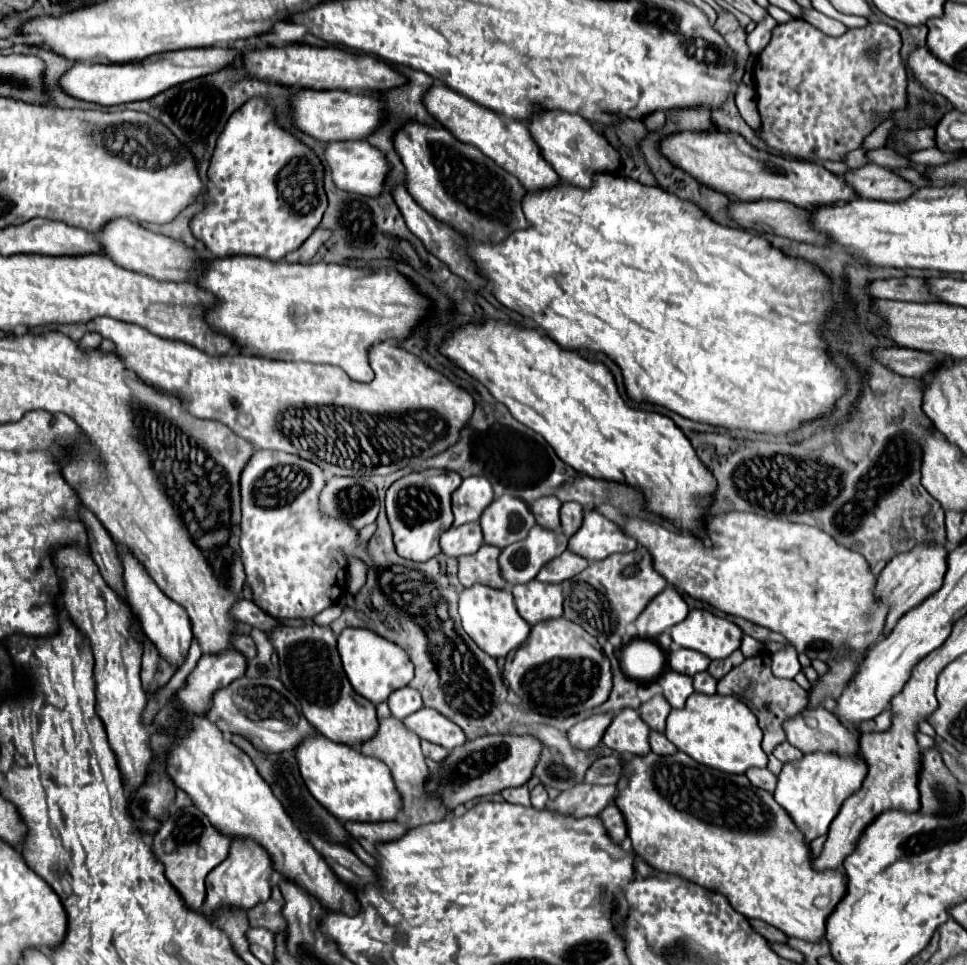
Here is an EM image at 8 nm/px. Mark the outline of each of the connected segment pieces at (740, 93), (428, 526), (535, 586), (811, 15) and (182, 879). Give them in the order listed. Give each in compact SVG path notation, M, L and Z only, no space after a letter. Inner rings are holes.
M744 82L738 84L738 90L736 90L736 106L740 110L740 116L744 118L744 122L750 126L750 128L758 128L760 126L760 116L758 116L758 108L756 108L756 94L754 94L754 88L746 86Z
M428 468L400 478L388 488L386 512L394 532L396 550L402 558L412 562L426 562L442 552L438 538L454 522L450 500L452 500L452 492L460 484L462 484L462 478L456 472L442 470L442 468Z
M532 580L528 584L520 584L512 588L516 608L520 616L530 624L538 624L542 620L560 618L562 616L562 586L560 584L544 584L540 580Z
M804 10L804 20L806 20L806 18L808 18L808 22L810 22L812 26L820 28L820 30L822 30L824 34L828 34L828 36L842 36L842 34L848 30L842 22L832 20L832 18L820 14L818 10Z
M188 806L172 814L160 826L160 830L152 838L152 854L164 866L164 876L176 888L176 892L180 892L184 904L190 910L200 912L200 906L206 898L204 880L208 872L214 870L228 856L230 844L232 840L216 832L216 828L208 822L204 814L200 814L200 810L196 810L196 806Z

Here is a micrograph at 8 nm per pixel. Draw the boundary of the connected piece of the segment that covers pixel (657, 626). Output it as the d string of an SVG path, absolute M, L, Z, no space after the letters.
M666 588L636 618L634 624L638 628L638 636L654 640L674 624L682 622L688 616L688 612L690 608L682 600L682 596L672 588Z

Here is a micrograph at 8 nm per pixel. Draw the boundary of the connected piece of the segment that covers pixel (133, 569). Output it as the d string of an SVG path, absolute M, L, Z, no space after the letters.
M118 546L118 556L122 560L124 566L124 582L126 582L126 594L130 600L130 606L134 610L134 614L140 620L140 626L144 630L144 634L152 640L152 644L158 648L160 656L172 664L174 668L180 668L188 656L188 648L192 642L192 624L186 618L188 614L184 612L182 606L178 606L176 602L172 602L170 598L166 598L160 588L152 582L152 578L144 572L144 568L138 564L138 560L122 546Z

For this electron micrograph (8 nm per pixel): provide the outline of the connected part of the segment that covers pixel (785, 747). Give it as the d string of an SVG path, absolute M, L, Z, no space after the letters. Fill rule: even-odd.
M782 742L782 744L778 744L776 748L774 748L774 752L772 752L780 762L792 762L792 760L800 760L800 756L802 756L802 752L798 750L798 748L794 748L792 744L788 744L788 742Z

